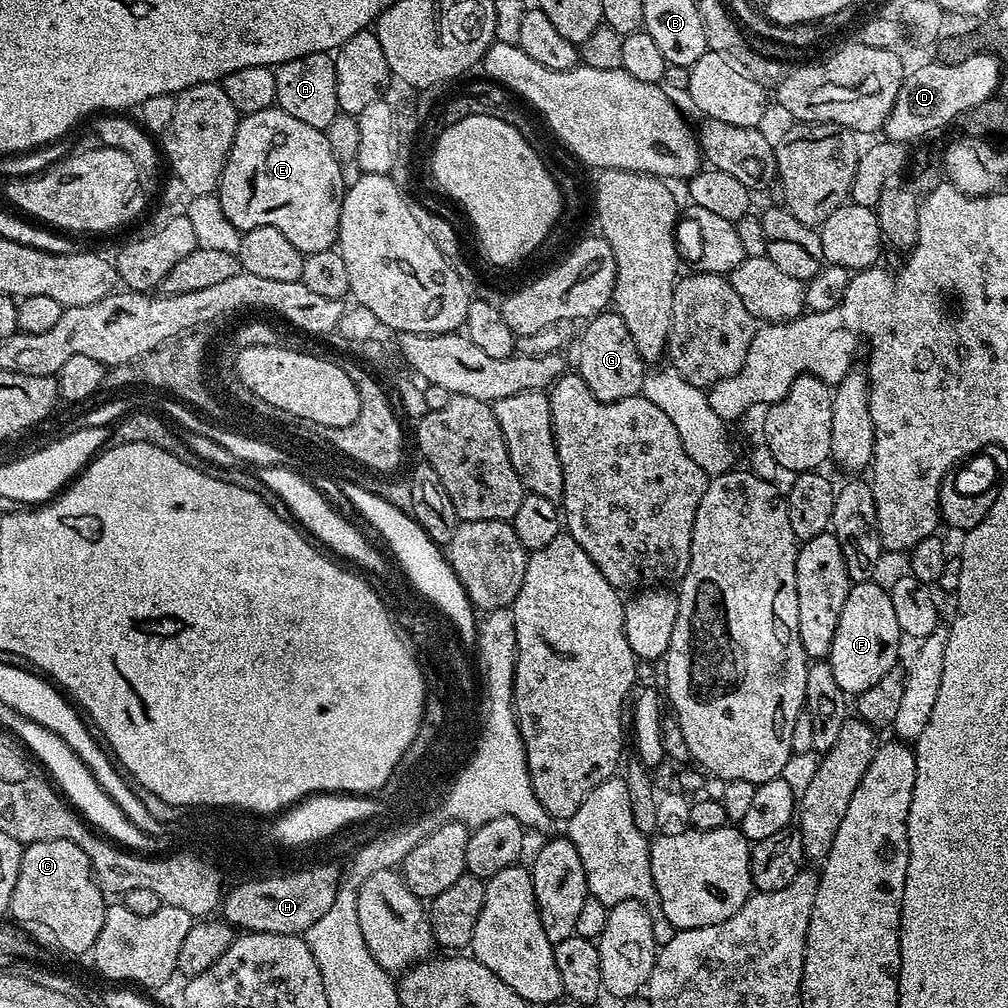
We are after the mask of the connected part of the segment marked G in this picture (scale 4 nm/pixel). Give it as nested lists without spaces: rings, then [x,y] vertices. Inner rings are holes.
[[[605,310],[591,317],[583,325],[578,336],[579,340],[578,375],[582,378],[582,382],[586,382],[586,386],[590,386],[590,394],[594,394],[594,398],[602,402],[618,402],[622,398],[643,393],[646,375],[644,359],[642,354],[638,354],[638,346],[634,346],[634,338],[630,335],[626,322],[622,322],[622,318],[615,310]]]

